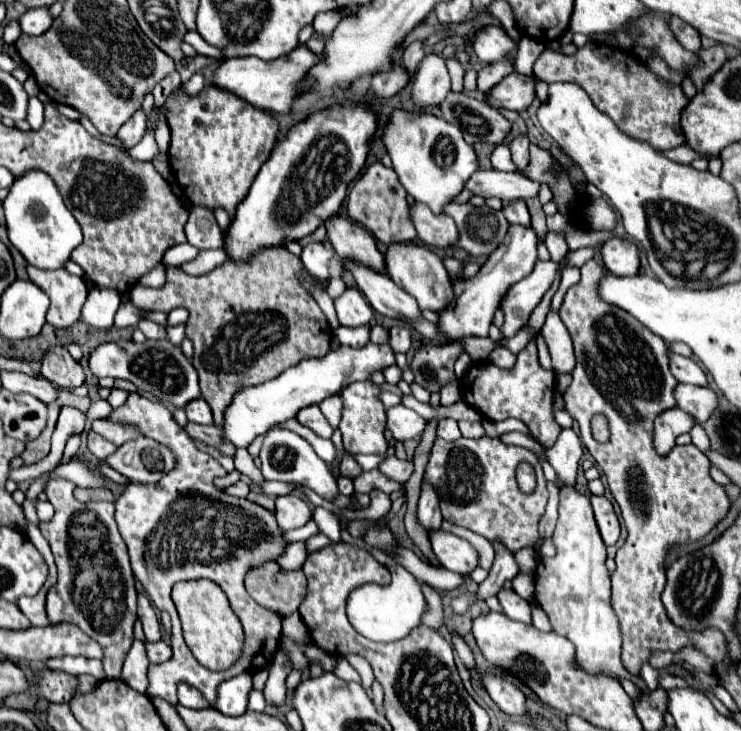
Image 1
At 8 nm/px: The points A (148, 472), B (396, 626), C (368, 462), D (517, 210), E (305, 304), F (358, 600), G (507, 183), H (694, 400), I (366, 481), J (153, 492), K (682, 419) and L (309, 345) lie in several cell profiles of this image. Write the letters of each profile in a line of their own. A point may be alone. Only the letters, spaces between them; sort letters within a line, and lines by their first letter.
A
B F
C
D
E L
G
H
I
J
K

